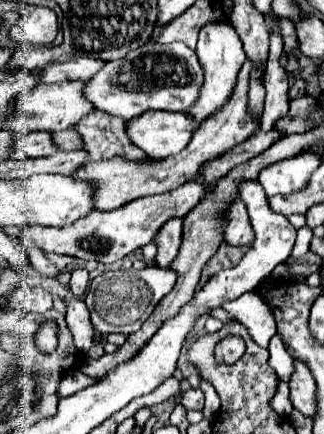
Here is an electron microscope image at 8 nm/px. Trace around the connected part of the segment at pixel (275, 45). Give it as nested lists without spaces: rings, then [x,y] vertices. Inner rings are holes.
[[[275,20],[275,28],[270,34],[268,67],[264,73],[264,109],[262,109],[262,129],[272,129],[278,117],[288,111],[288,75],[280,67],[279,58],[283,52],[283,40]]]

